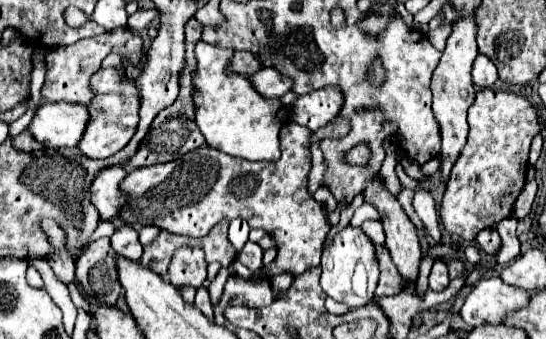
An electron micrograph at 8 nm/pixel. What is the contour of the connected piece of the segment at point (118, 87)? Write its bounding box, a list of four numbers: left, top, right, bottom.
[79,69,139,159]

